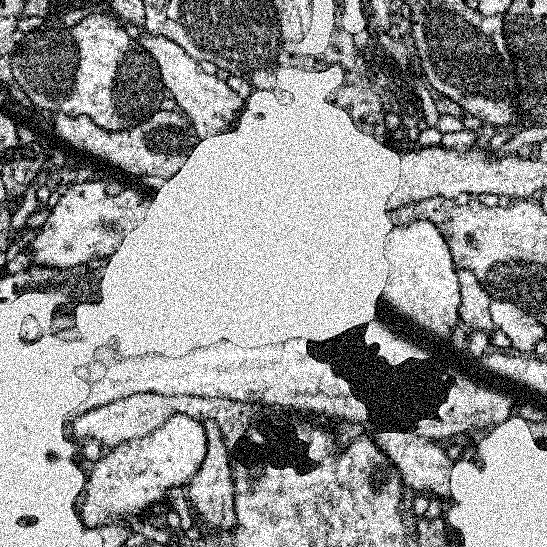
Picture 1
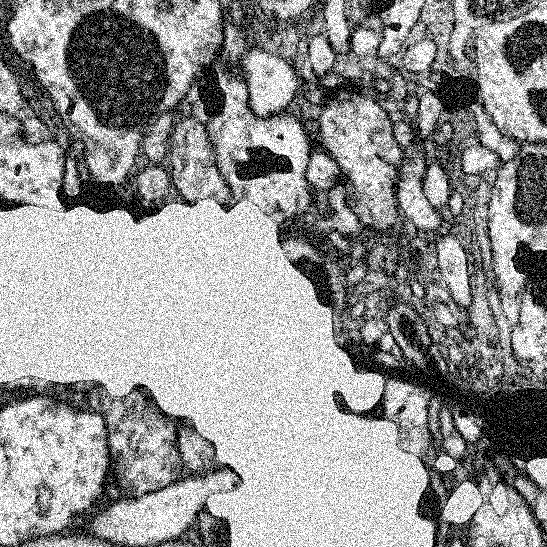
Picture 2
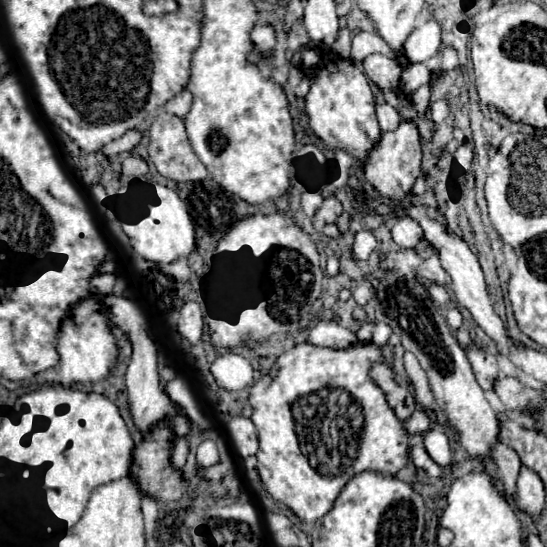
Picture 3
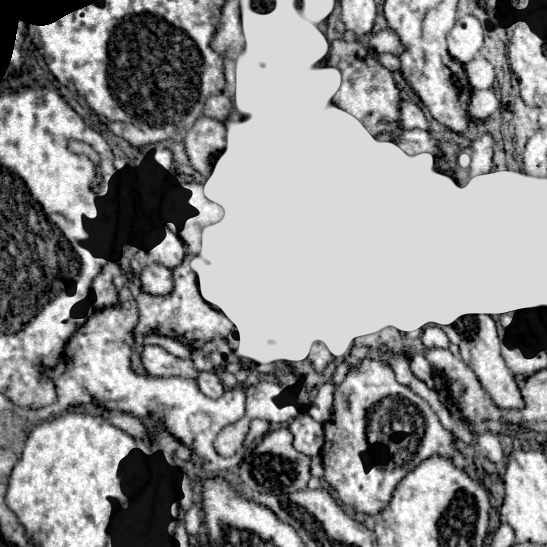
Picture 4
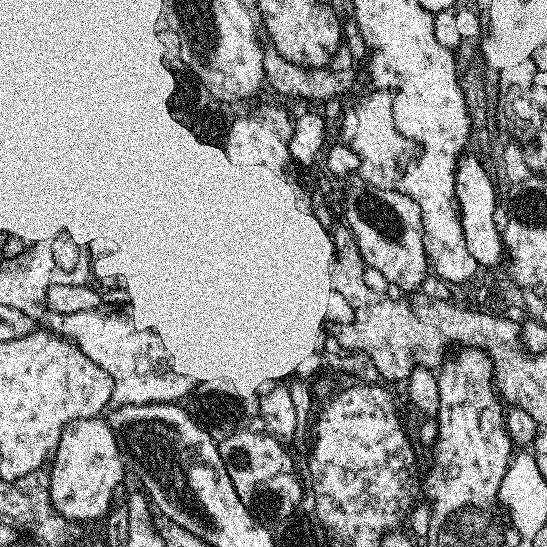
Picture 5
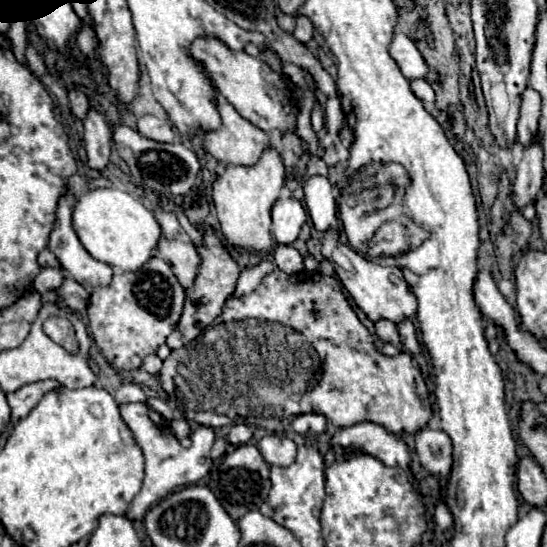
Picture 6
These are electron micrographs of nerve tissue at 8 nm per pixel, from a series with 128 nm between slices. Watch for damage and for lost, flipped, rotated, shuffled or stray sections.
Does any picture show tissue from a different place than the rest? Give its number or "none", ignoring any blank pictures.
1

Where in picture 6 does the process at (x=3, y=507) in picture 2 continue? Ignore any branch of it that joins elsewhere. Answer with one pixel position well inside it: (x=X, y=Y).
(x=73, y=459)

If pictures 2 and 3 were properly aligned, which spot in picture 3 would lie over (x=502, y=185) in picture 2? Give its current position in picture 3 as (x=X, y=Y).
(x=496, y=176)

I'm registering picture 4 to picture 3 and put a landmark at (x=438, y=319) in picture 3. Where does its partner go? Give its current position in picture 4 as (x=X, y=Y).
(x=483, y=323)

